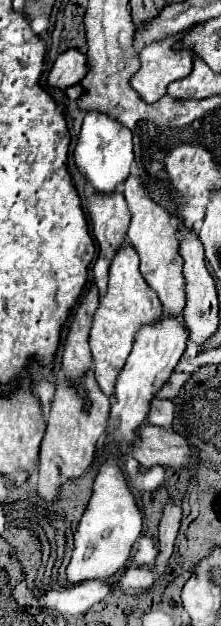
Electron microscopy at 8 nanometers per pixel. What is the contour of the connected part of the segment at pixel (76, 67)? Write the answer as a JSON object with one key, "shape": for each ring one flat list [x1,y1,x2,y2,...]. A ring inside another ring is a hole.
{"shape":[[74,48,62,52,52,70,48,72,48,78,46,78,46,86,48,88,68,88,68,86,74,86,82,80,86,72,86,56]]}

